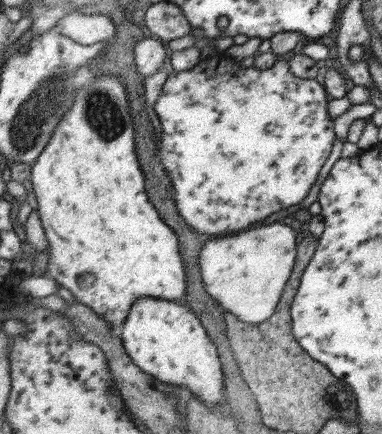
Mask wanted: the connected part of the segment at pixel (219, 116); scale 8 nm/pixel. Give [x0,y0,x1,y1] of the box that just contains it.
[154,52,336,236]

